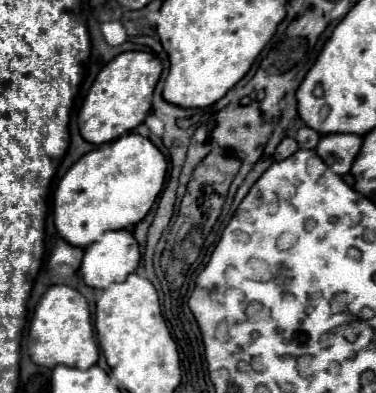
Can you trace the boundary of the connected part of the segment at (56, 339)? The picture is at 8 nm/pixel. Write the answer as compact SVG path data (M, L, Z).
M54 285L42 295L40 303L36 305L34 317L30 321L28 351L32 361L42 367L68 365L68 367L88 369L96 365L98 345L92 331L88 303L80 291L68 285Z

